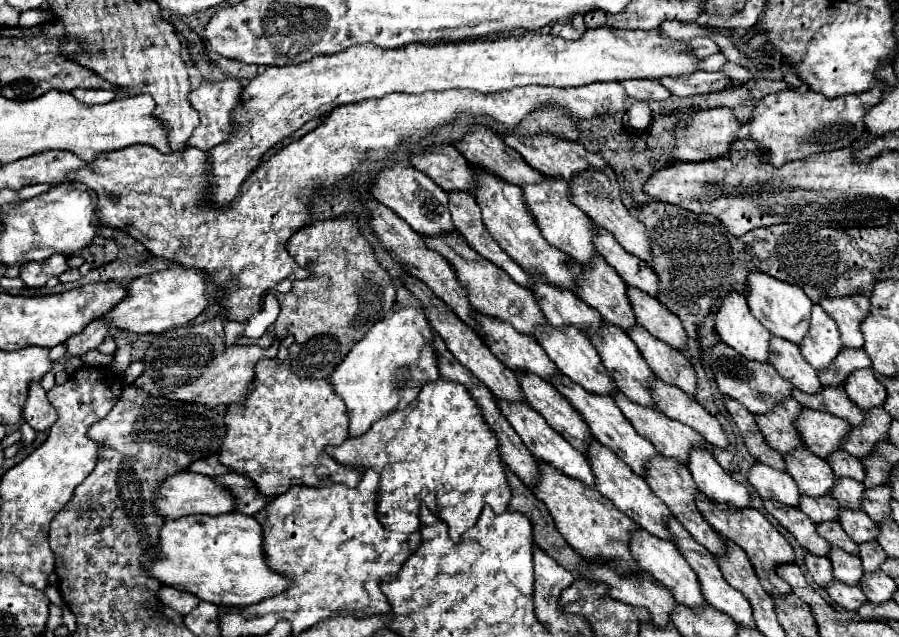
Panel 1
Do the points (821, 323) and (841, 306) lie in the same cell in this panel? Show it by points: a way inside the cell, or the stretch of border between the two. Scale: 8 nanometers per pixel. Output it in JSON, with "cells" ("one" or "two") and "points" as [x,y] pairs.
{"cells":"two","points":[[820,304],[822,309],[836,321],[836,325],[840,330],[841,342],[845,348]]}

